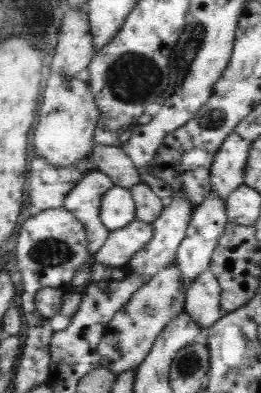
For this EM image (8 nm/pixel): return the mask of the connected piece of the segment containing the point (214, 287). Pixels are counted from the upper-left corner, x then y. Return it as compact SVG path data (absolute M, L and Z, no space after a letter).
M205 269L189 283L184 310L203 328L211 327L221 318L220 284L211 269Z

